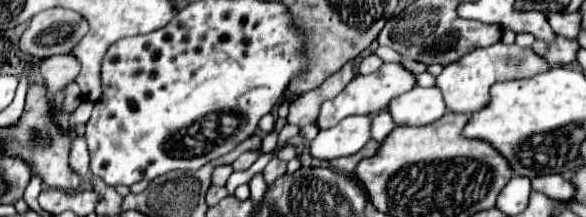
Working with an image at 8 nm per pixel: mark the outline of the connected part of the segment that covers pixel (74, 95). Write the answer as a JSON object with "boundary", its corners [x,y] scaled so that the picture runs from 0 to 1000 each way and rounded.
{"boundary":[[[116,382],[116,401],[109,401],[109,465],[102,502],[109,521],[123,521],[133,484],[137,484],[137,410],[130,401],[130,382]]]}

